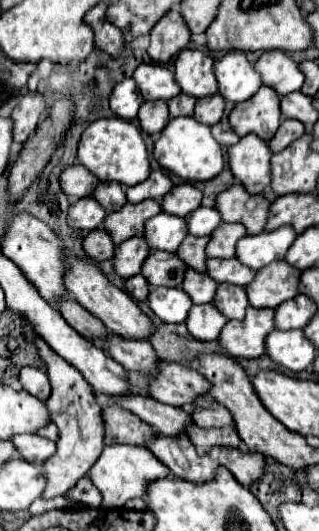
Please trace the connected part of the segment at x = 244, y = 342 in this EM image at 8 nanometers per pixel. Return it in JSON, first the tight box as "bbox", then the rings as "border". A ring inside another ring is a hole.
{"bbox":[219,306,273,360],"border":[[[249,306],[247,316],[239,320],[229,320],[221,334],[219,346],[231,358],[253,360],[265,352],[265,336],[273,330],[273,310],[257,310]]]}

